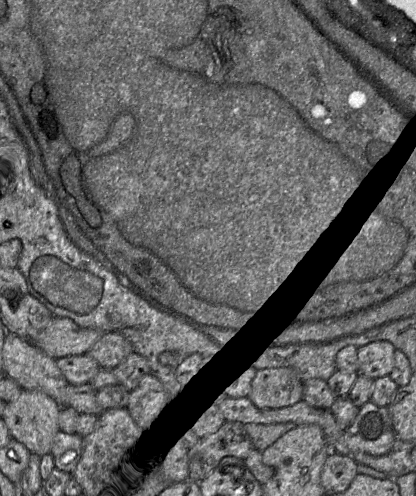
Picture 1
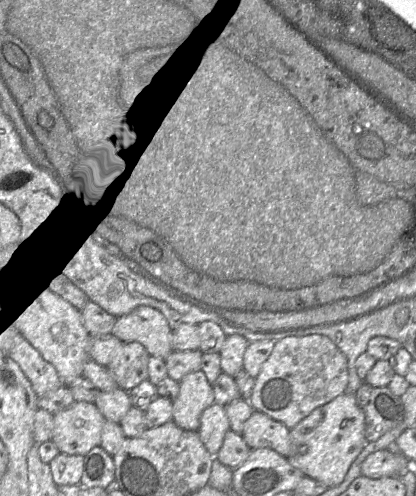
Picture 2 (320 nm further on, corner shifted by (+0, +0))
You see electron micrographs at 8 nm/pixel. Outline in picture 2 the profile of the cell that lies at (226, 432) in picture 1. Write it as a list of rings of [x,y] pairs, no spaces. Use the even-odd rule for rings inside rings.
[[[253,411],[246,420],[241,436],[251,450],[269,448],[284,457],[296,453],[296,447],[290,438],[290,429],[259,411]]]

